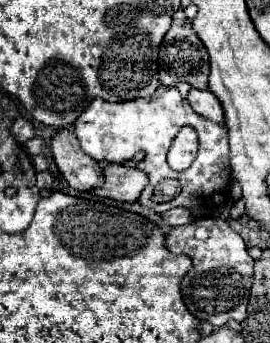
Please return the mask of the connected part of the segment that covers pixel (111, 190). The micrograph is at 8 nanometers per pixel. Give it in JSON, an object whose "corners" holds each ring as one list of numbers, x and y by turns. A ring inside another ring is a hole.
{"corners":[[109,164,105,166,103,186,95,188,93,194,119,202,135,202,145,186,147,186,147,176,141,170]]}

